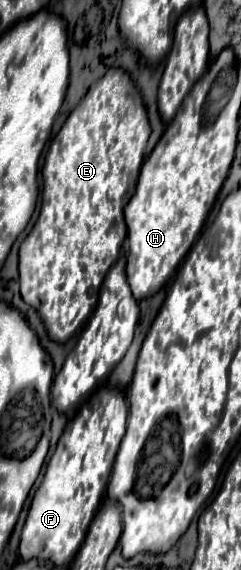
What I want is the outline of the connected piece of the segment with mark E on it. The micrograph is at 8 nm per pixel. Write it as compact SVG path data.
M111 67L89 87L49 145L45 165L41 169L41 211L29 237L19 247L19 283L23 301L39 311L49 337L57 343L65 343L89 319L97 305L97 291L105 271L117 261L119 247L127 235L123 207L135 191L149 133L151 127L147 111L137 89L133 89L129 73L125 69Z

